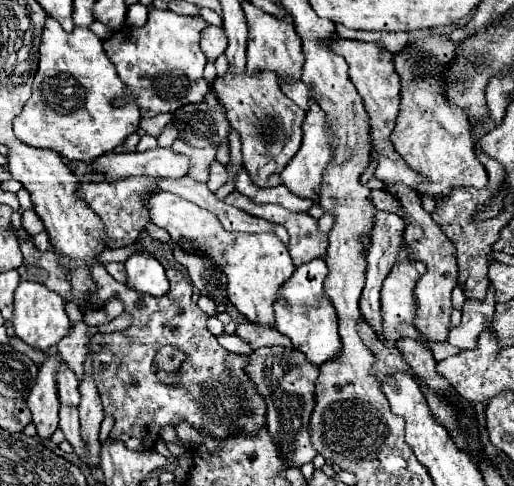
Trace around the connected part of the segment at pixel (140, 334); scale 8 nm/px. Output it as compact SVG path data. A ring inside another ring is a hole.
M100 262L90 264L90 276L94 290L88 300L78 300L78 304L98 310L98 304L120 300L124 302L124 312L132 316L132 324L126 330L110 334L98 332L92 336L96 354L94 380L102 396L104 412L116 420L110 434L118 434L130 450L152 452L160 430L178 426L180 422L188 422L200 434L218 440L238 434L254 436L266 426L264 396L244 370L248 358L224 350L216 336L210 334L206 328L210 316L190 300L190 282L180 270L166 270L170 280L166 298L150 298L148 294L128 290L128 286L116 282ZM162 346L174 346L186 354L180 366L182 384L178 386L162 384L152 370L152 360Z

